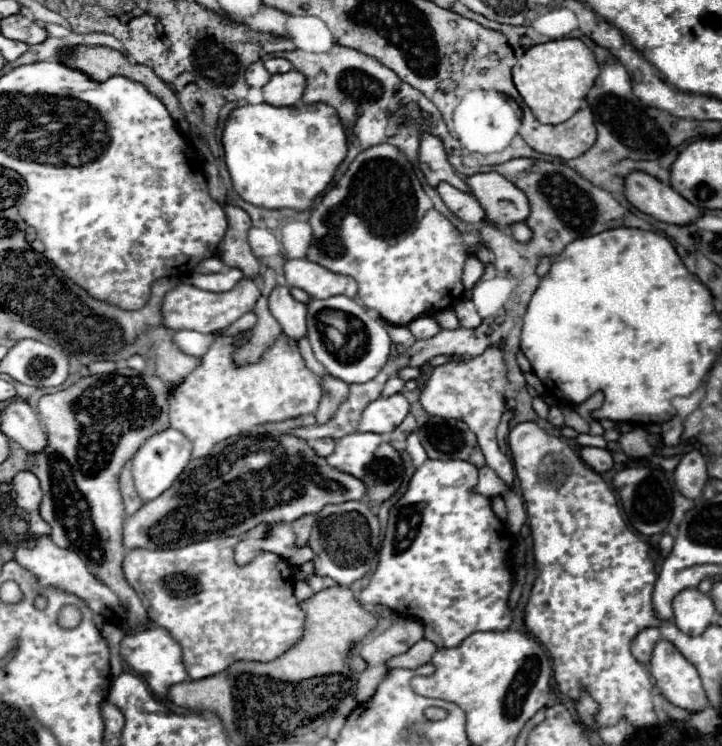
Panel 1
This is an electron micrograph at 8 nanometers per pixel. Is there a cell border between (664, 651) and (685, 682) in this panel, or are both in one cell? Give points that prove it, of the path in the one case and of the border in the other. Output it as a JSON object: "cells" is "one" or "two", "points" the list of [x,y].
{"cells":"one","points":[[667,669]]}

